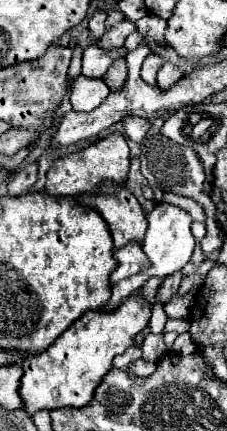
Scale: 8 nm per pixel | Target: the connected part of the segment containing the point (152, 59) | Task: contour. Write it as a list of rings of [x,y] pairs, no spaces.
[[[151,53],[151,55],[145,59],[143,67],[141,67],[141,79],[143,79],[145,83],[149,83],[149,85],[155,85],[155,83],[157,83],[157,81],[155,81],[155,75],[157,75],[157,71],[159,71],[161,65],[163,65],[161,55]]]

